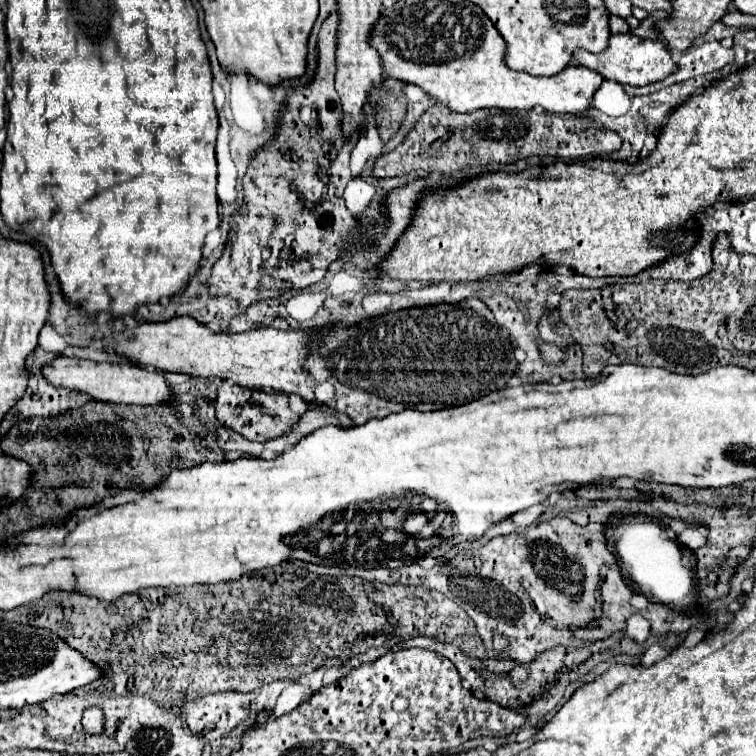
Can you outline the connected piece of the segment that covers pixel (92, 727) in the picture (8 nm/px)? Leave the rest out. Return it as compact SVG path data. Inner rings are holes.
M88 707L86 711L84 711L84 729L88 731L88 733L102 733L102 721L104 721L104 717L102 717L102 713L100 713L100 709L98 707Z

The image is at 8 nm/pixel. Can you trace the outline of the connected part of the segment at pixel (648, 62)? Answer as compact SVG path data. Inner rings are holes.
M634 33L612 35L608 49L604 49L598 55L588 53L586 49L578 49L574 53L574 59L580 65L588 65L590 69L596 69L598 73L604 73L604 79L614 79L622 85L648 85L648 83L654 83L654 81L660 81L660 79L668 77L670 73L674 73L678 69L678 65L672 59L668 47L662 41L642 39L642 37L636 37Z

